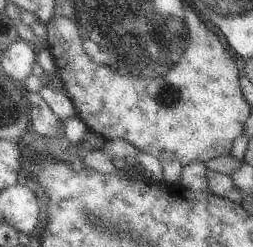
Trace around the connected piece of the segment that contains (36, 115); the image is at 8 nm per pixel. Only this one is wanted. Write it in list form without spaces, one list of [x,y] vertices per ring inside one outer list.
[[[27,91],[26,99],[32,129],[42,136],[56,137],[62,120],[52,112],[38,92]]]

